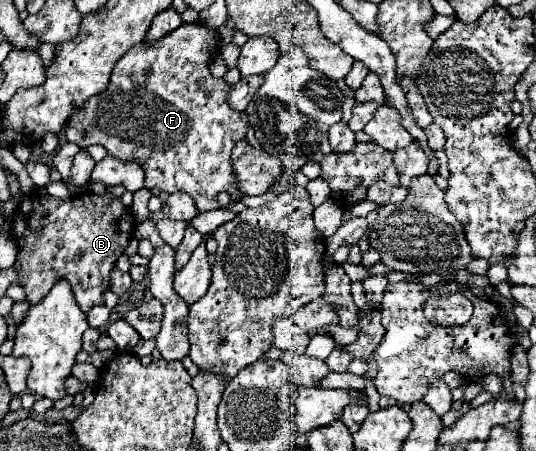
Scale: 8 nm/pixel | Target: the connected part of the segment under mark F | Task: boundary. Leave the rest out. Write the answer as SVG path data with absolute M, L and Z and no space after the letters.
M200 22L182 24L154 46L138 44L130 48L114 66L110 88L96 94L88 100L88 104L76 108L76 112L68 118L66 140L78 144L80 148L100 144L114 158L138 162L146 172L148 190L160 188L168 194L178 190L188 192L194 198L198 212L220 208L216 204L216 196L220 192L228 192L232 202L240 202L244 192L238 190L230 154L236 142L246 138L248 114L236 112L228 106L226 98L232 86L224 78L214 78L210 74L208 62L216 50L216 32Z

